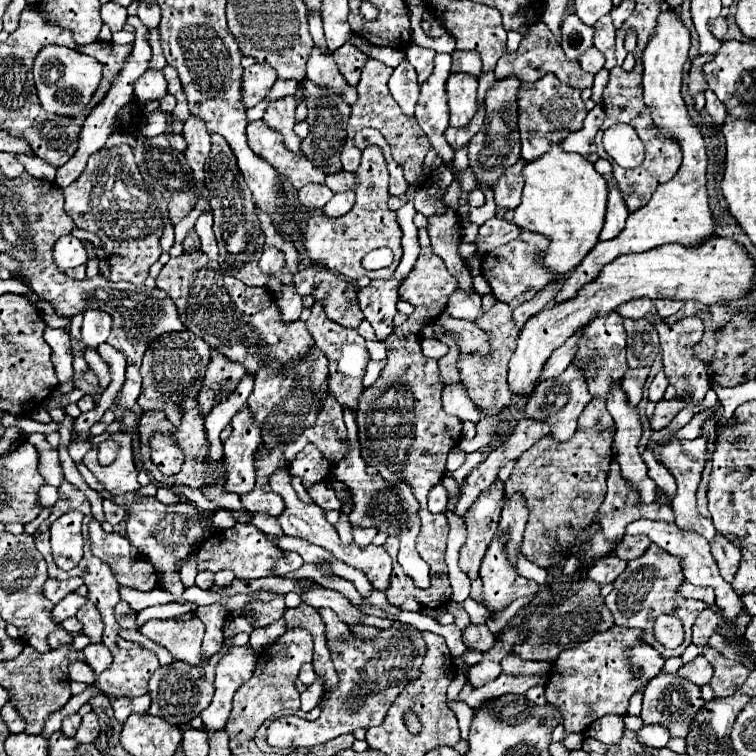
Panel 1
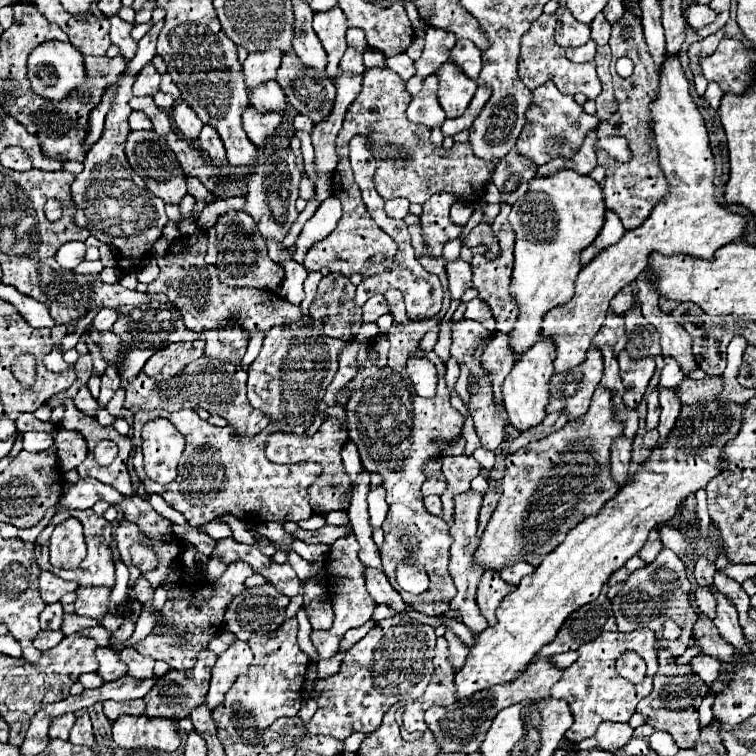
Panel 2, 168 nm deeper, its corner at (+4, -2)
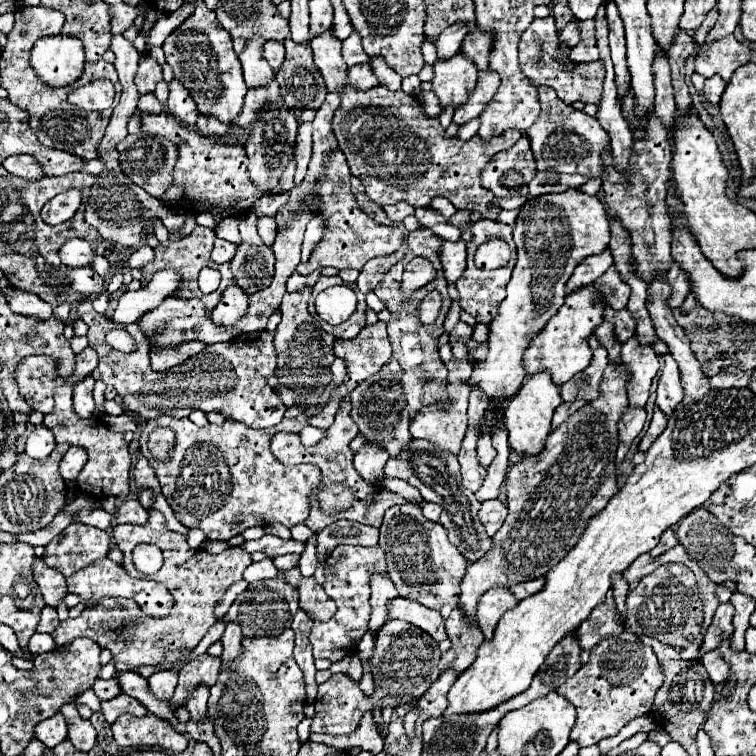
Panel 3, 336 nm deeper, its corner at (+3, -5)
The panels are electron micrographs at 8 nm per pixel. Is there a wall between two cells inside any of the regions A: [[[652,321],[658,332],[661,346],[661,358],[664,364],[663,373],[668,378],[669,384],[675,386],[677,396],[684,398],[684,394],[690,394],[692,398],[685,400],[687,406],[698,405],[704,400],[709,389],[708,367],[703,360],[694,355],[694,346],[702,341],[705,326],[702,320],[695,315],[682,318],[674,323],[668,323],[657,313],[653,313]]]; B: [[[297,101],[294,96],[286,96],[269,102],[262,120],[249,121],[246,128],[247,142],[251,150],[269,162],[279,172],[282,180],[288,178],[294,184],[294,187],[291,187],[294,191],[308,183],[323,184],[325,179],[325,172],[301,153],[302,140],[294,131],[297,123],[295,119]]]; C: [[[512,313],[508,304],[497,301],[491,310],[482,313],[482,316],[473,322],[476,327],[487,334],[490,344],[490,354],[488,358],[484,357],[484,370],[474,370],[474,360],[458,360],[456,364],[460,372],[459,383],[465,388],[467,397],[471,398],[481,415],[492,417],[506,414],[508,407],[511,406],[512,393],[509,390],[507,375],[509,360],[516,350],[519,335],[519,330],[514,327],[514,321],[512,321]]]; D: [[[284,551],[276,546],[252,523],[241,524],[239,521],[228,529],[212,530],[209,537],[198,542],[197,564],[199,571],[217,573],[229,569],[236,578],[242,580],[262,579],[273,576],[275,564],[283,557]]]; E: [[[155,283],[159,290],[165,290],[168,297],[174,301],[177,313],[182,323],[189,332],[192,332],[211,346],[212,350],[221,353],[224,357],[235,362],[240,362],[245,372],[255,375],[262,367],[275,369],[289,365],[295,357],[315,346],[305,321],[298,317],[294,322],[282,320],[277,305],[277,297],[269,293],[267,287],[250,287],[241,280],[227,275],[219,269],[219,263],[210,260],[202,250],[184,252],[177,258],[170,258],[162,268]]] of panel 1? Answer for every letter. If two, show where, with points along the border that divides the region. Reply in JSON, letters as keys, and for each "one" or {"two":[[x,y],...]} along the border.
{"A":"one","B":{"two":[[262,119],[280,135],[287,149],[300,153]]},"C":"one","D":"one","E":"one"}

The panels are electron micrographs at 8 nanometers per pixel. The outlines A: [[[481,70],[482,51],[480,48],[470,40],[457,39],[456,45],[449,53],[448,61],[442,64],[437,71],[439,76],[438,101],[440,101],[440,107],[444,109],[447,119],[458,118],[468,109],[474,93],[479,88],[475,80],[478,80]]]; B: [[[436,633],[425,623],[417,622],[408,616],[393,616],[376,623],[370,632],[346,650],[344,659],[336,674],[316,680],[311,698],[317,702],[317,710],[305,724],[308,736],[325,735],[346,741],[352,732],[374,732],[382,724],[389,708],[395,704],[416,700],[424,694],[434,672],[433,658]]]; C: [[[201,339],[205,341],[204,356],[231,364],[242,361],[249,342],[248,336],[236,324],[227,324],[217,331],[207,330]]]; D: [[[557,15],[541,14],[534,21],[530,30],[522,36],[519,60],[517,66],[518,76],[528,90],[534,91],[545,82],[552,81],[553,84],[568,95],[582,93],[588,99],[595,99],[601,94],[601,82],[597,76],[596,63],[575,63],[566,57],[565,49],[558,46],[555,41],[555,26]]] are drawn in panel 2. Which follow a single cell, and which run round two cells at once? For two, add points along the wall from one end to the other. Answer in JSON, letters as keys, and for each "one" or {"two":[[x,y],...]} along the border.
{"A":{"two":[[448,61],[451,61],[474,81]]},"B":"one","C":"one","D":"one"}

